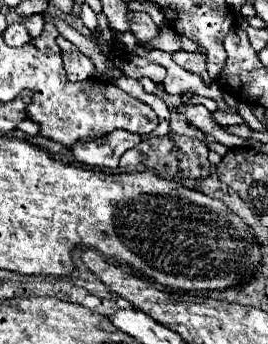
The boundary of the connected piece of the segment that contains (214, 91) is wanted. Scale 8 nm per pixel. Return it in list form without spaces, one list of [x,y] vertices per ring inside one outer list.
[[[141,43],[135,47],[135,53],[139,57],[145,57],[145,59],[151,59],[159,65],[163,65],[167,69],[167,77],[165,77],[165,91],[167,93],[173,93],[173,95],[181,95],[181,93],[195,93],[195,95],[201,95],[201,97],[209,97],[209,99],[215,99],[217,105],[219,105],[219,111],[235,111],[231,107],[227,107],[221,99],[221,87],[217,83],[211,83],[211,85],[205,85],[199,75],[195,73],[189,73],[185,71],[183,67],[179,67],[177,63],[173,63],[171,55],[165,53],[165,51],[145,51],[145,47],[141,47]]]

